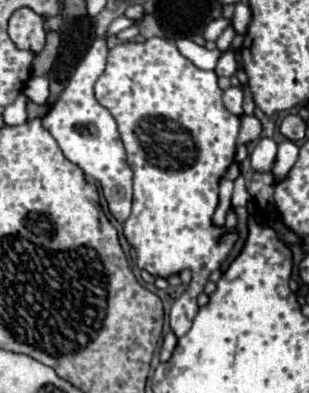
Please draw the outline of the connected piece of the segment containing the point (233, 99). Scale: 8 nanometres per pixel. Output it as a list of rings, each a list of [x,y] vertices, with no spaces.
[[[240,85],[224,91],[224,107],[234,115],[242,115],[242,99],[244,99],[244,91]]]

